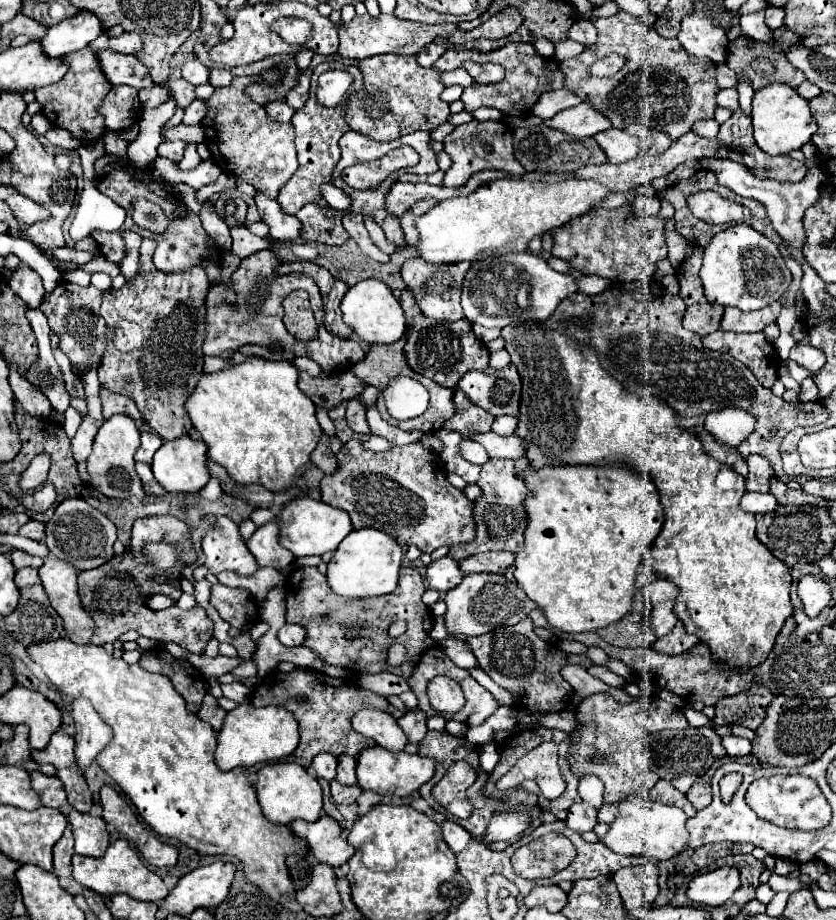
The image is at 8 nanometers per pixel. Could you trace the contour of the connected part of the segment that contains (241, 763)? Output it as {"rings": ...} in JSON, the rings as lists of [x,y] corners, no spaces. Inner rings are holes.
{"rings":[[[249,703],[237,705],[227,713],[223,729],[219,731],[219,743],[215,751],[215,763],[221,771],[235,767],[251,767],[257,763],[271,763],[289,757],[299,743],[297,721],[283,707],[253,707]]]}

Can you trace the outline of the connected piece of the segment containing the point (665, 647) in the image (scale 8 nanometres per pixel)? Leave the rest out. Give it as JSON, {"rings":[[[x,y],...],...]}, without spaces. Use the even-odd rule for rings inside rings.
{"rings":[[[677,621],[675,629],[669,635],[665,635],[653,643],[653,649],[659,653],[665,653],[665,655],[681,655],[687,649],[691,649],[695,643],[699,643],[699,639],[695,635],[687,633],[683,629],[683,623]]]}

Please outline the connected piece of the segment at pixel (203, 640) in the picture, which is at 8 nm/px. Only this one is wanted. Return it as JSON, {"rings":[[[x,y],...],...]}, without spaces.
{"rings":[[[129,547],[125,553],[111,557],[111,561],[103,563],[99,569],[81,571],[79,573],[79,595],[83,601],[83,607],[87,607],[87,613],[95,621],[95,633],[91,637],[93,645],[105,645],[115,643],[125,631],[135,629],[139,635],[161,641],[161,643],[177,643],[189,653],[201,655],[207,647],[207,641],[213,637],[213,621],[207,617],[206,611],[197,606],[187,611],[173,607],[167,607],[163,611],[155,611],[147,605],[147,599],[163,593],[169,595],[173,601],[181,597],[181,591],[171,585],[171,577],[165,579],[165,583],[157,583],[159,569],[149,567],[141,553],[133,547]]]}

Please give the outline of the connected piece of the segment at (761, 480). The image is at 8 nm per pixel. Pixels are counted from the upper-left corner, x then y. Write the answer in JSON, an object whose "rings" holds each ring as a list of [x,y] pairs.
{"rings":[[[751,455],[747,459],[749,475],[747,475],[747,491],[755,493],[767,493],[769,491],[769,479],[773,477],[773,469],[769,461],[761,455]]]}

